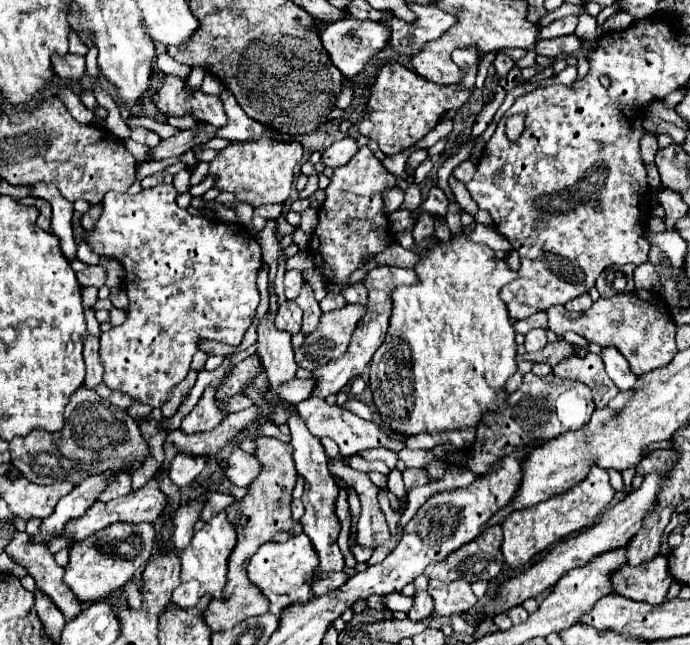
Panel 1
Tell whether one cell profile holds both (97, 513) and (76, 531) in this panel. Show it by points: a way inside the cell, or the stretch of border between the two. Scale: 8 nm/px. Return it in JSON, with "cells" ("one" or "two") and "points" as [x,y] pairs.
{"cells":"one","points":[[87,523]]}

